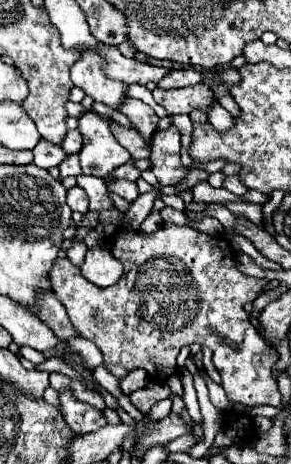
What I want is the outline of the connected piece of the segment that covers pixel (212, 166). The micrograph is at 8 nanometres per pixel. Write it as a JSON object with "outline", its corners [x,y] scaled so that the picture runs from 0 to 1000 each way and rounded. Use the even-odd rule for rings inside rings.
{"outline":[[[746,343],[735,347],[722,347],[715,351],[663,351],[653,358],[653,364],[708,364],[715,373],[729,375],[746,369],[756,369],[766,364],[766,360],[780,353],[780,347],[773,343]]]}

